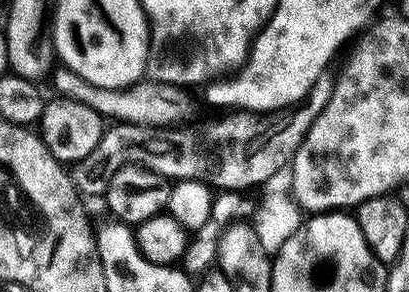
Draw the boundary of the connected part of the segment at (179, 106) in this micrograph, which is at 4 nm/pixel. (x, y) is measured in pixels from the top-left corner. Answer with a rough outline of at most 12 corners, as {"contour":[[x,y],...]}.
{"contour":[[54,68],[63,97],[126,125],[177,127],[189,113],[188,88],[142,79],[125,89],[87,83]]}

